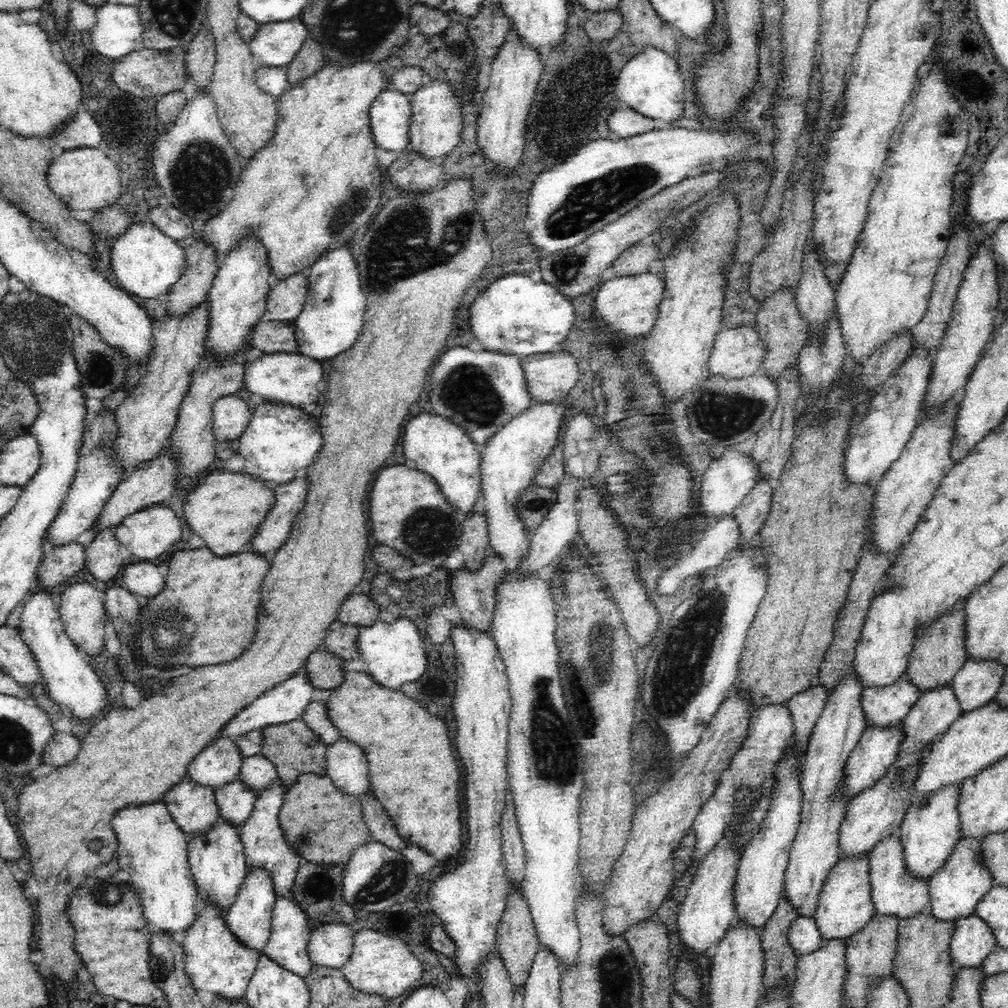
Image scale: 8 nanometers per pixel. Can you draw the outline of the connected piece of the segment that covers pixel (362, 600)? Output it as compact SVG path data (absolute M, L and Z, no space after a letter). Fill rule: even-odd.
M352 593L338 610L337 620L352 626L370 626L379 620L380 609L369 595Z

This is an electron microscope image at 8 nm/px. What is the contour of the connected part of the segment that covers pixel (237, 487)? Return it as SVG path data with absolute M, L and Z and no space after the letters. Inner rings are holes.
M226 470L212 472L200 477L196 488L184 500L184 516L187 524L198 534L204 546L216 556L230 556L242 552L250 542L256 526L272 506L274 493L248 474L232 473Z

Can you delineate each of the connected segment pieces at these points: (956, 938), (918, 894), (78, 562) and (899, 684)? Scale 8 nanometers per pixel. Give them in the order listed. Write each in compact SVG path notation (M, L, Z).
M972 912L955 922L950 950L951 959L960 967L978 968L994 948L997 948L995 931L980 915Z
M888 834L880 838L869 852L871 866L872 898L875 914L895 914L895 917L908 918L918 910L928 907L930 898L930 878L920 878L907 869L904 847L900 834Z
M74 542L51 546L39 564L37 584L51 589L85 568L86 547Z
M905 672L900 674L900 678L896 678L896 682L864 687L861 701L867 711L867 726L905 718L920 693L919 686L912 682Z

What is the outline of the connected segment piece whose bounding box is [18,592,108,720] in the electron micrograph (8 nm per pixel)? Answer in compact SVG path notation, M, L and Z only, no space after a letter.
M50 592L34 594L28 602L24 602L18 629L38 663L45 693L54 703L67 705L72 716L81 720L92 719L104 710L108 694L90 666L89 654L68 638L64 627Z

